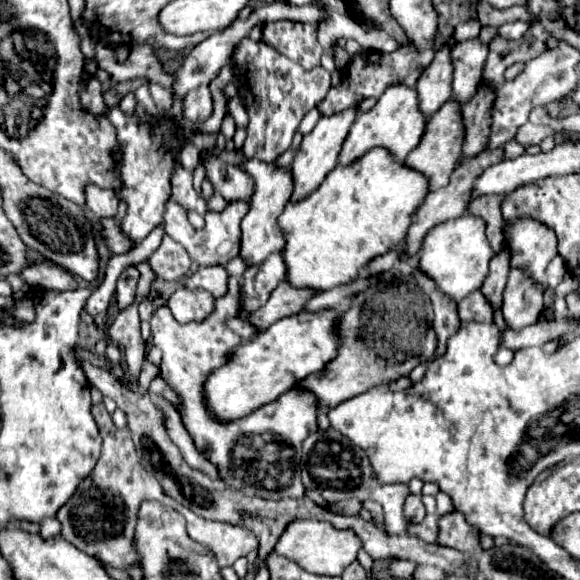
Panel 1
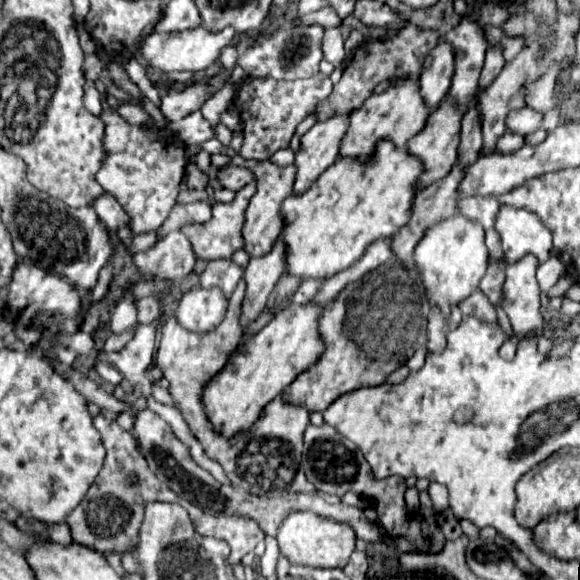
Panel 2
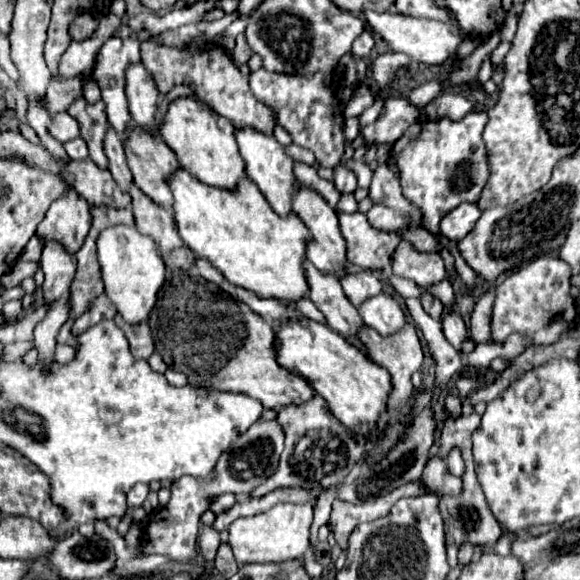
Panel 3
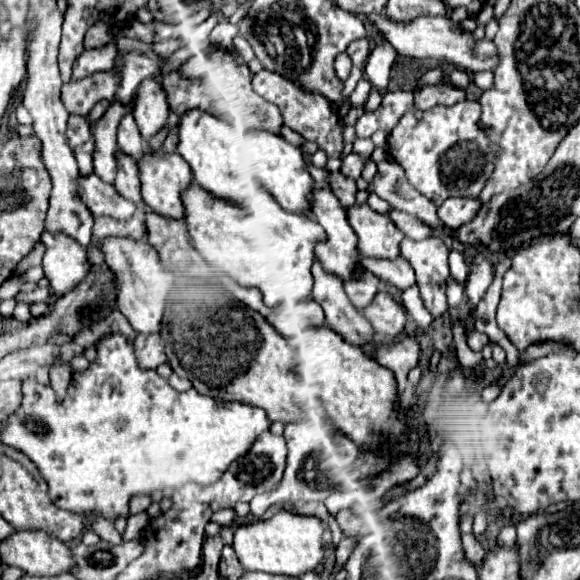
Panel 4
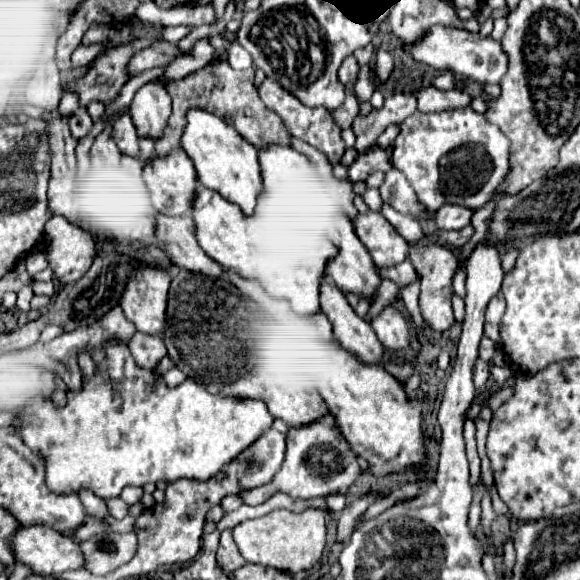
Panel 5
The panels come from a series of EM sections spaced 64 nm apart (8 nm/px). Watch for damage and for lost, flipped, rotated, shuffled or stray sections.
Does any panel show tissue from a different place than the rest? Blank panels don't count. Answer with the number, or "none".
none

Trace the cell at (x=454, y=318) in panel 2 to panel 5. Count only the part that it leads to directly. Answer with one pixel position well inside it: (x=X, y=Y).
(x=148, y=350)

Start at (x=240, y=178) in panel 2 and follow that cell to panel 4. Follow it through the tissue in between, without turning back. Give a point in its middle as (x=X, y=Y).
(x=352, y=165)

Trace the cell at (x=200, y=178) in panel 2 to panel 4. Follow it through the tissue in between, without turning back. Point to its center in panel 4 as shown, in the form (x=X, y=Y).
(x=390, y=183)

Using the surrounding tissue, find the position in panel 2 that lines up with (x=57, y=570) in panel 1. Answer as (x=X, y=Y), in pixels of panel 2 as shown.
(x=70, y=570)

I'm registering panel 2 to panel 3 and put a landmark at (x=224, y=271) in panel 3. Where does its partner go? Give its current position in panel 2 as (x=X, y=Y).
(x=351, y=257)

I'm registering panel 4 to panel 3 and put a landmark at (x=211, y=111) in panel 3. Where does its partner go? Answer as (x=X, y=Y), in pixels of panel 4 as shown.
(x=221, y=119)

